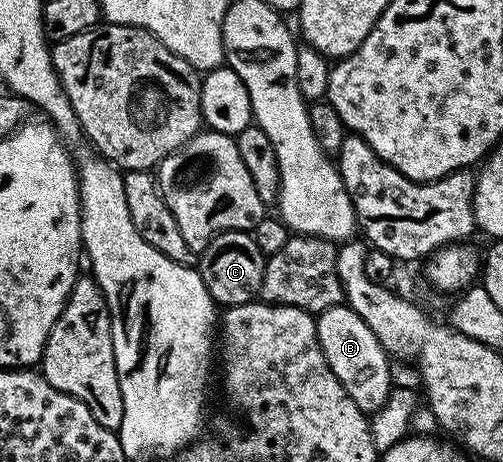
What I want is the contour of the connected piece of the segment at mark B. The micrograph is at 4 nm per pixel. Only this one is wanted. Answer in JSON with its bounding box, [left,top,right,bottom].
[316,303,394,416]

